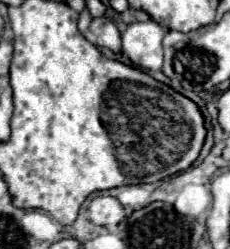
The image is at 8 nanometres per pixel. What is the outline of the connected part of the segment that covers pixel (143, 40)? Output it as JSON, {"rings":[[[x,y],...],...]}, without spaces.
{"rings":[[[130,23],[122,33],[122,53],[138,67],[162,69],[162,39],[166,29],[158,23]]]}

